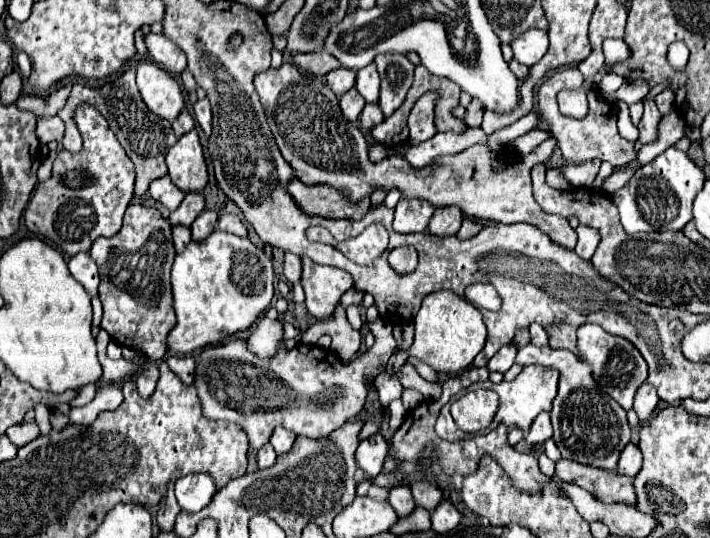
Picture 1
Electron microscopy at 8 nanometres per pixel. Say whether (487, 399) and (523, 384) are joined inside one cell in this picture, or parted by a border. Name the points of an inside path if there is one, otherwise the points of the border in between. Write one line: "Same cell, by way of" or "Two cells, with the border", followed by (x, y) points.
Two cells, with the border (472, 388), (474, 388), (475, 390), (494, 390), (499, 395), (500, 406), (498, 407), (498, 411), (496, 411), (496, 414), (494, 415), (491, 424)

